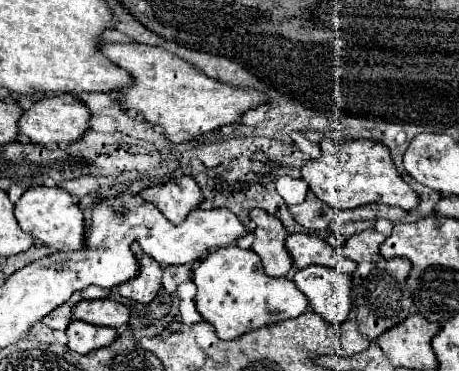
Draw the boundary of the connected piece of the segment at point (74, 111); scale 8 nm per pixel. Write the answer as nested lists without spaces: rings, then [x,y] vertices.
[[[56,94],[36,102],[30,110],[26,110],[18,126],[20,134],[26,134],[36,144],[70,144],[82,140],[90,130],[90,110],[74,94]]]

